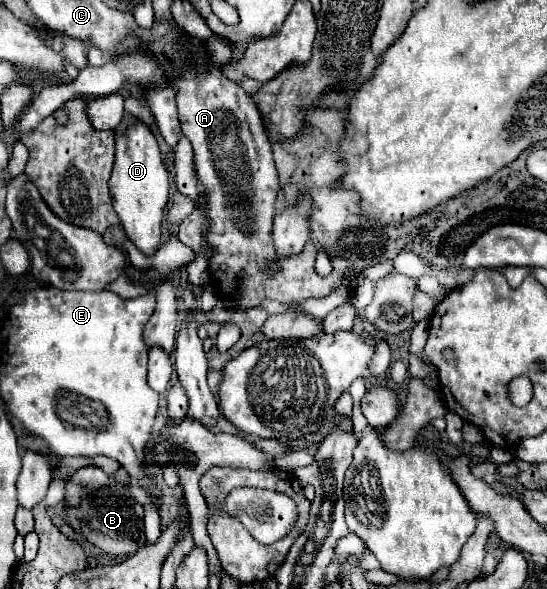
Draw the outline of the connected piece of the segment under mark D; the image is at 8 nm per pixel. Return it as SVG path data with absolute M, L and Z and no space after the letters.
M136 122L122 136L116 136L116 162L110 178L112 202L126 230L126 236L144 256L152 256L160 246L164 208L168 204L168 188L168 172L162 164L158 142L146 128L146 124Z

